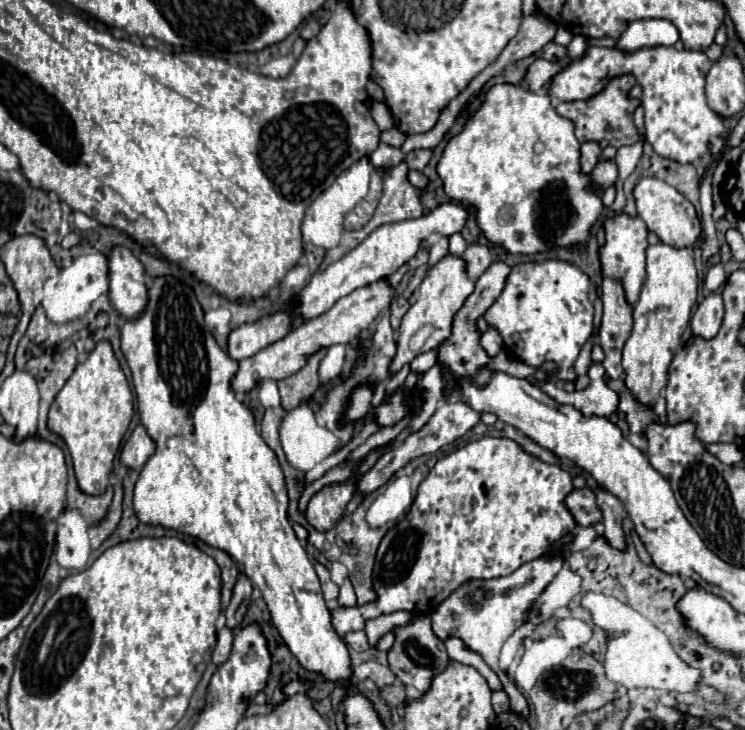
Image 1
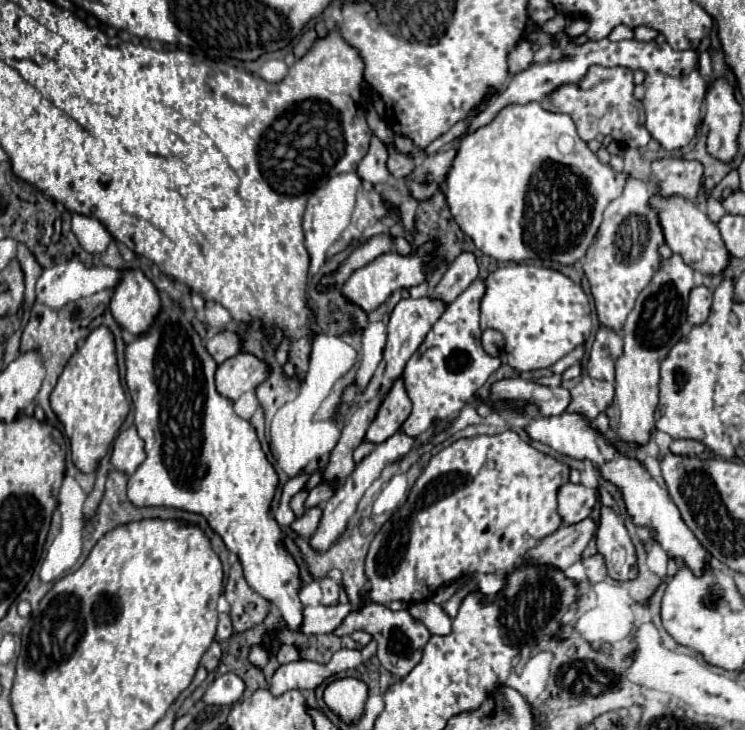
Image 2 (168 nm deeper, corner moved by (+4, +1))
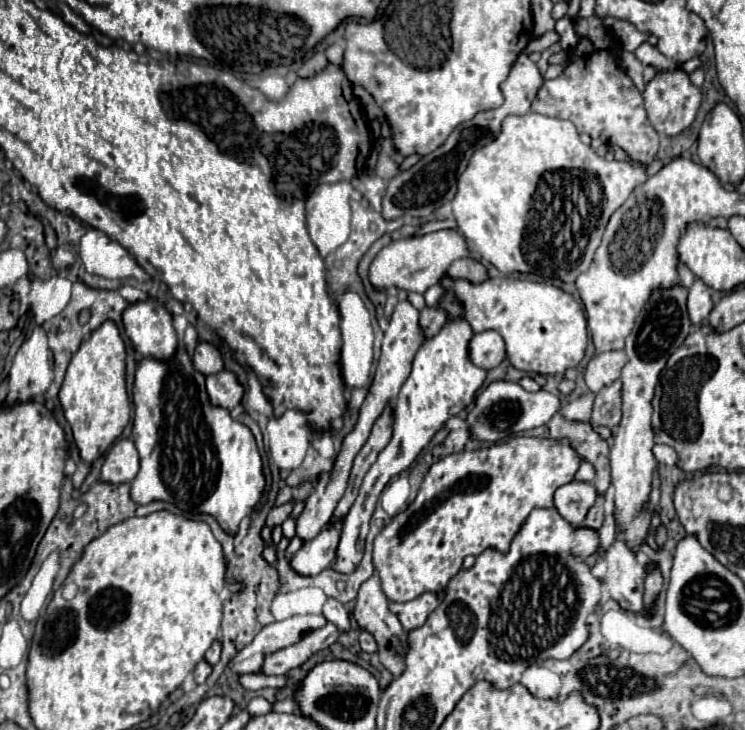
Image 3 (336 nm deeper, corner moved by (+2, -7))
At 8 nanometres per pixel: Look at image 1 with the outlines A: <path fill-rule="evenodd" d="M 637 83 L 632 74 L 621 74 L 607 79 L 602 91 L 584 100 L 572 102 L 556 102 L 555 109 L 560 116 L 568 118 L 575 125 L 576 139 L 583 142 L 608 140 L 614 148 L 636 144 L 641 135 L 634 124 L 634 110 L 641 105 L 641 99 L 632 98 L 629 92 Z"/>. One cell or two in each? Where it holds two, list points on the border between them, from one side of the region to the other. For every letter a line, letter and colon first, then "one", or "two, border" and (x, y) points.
A: one

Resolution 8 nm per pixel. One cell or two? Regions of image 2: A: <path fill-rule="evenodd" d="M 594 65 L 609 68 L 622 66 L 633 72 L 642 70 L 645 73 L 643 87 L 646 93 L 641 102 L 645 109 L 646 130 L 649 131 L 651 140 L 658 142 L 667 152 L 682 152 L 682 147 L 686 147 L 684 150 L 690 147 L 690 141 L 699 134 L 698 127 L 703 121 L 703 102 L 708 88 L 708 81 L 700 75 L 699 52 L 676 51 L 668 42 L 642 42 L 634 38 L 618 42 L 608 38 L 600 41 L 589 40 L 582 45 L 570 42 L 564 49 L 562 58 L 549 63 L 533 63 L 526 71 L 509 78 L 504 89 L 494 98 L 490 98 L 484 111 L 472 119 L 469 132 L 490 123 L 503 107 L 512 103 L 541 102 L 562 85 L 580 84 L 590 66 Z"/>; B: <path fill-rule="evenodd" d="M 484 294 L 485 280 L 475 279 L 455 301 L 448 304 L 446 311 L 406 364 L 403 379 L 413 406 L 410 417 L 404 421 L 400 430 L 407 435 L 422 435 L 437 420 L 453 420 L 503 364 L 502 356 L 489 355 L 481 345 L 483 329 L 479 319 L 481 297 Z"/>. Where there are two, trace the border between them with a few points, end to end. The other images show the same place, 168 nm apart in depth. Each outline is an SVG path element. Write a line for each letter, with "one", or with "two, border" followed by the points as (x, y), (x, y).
A: one
B: one

